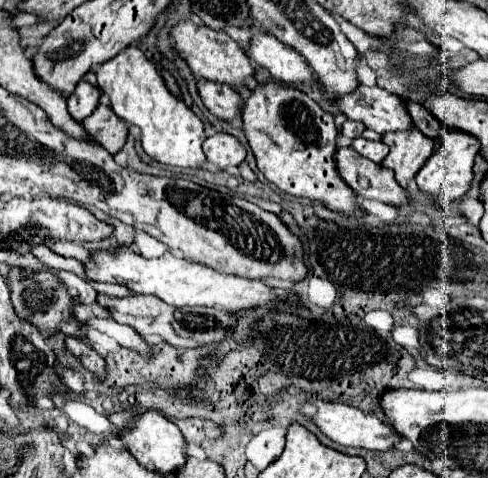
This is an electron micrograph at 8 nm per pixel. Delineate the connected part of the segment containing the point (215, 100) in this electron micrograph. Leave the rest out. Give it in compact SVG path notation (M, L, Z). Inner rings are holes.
M197 80L197 90L207 110L215 114L217 118L231 120L233 116L239 116L243 98L227 84L213 84L209 80Z

